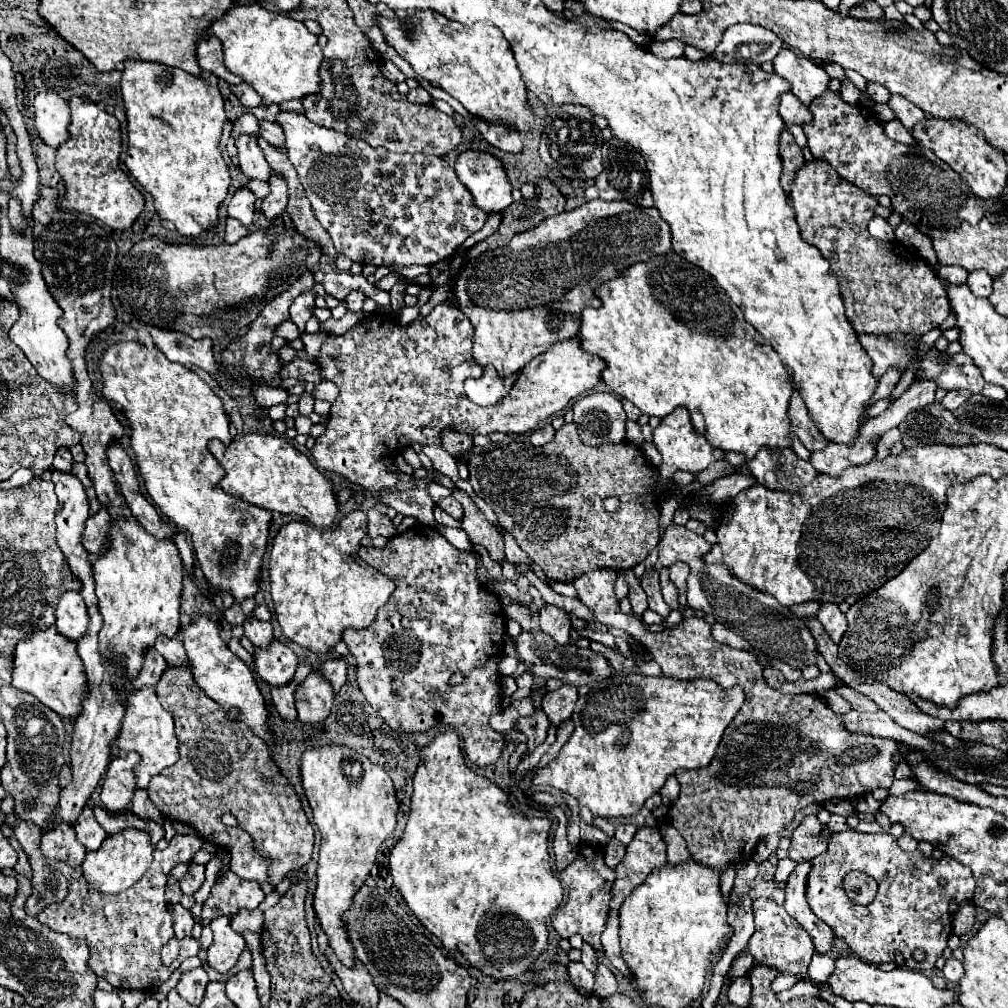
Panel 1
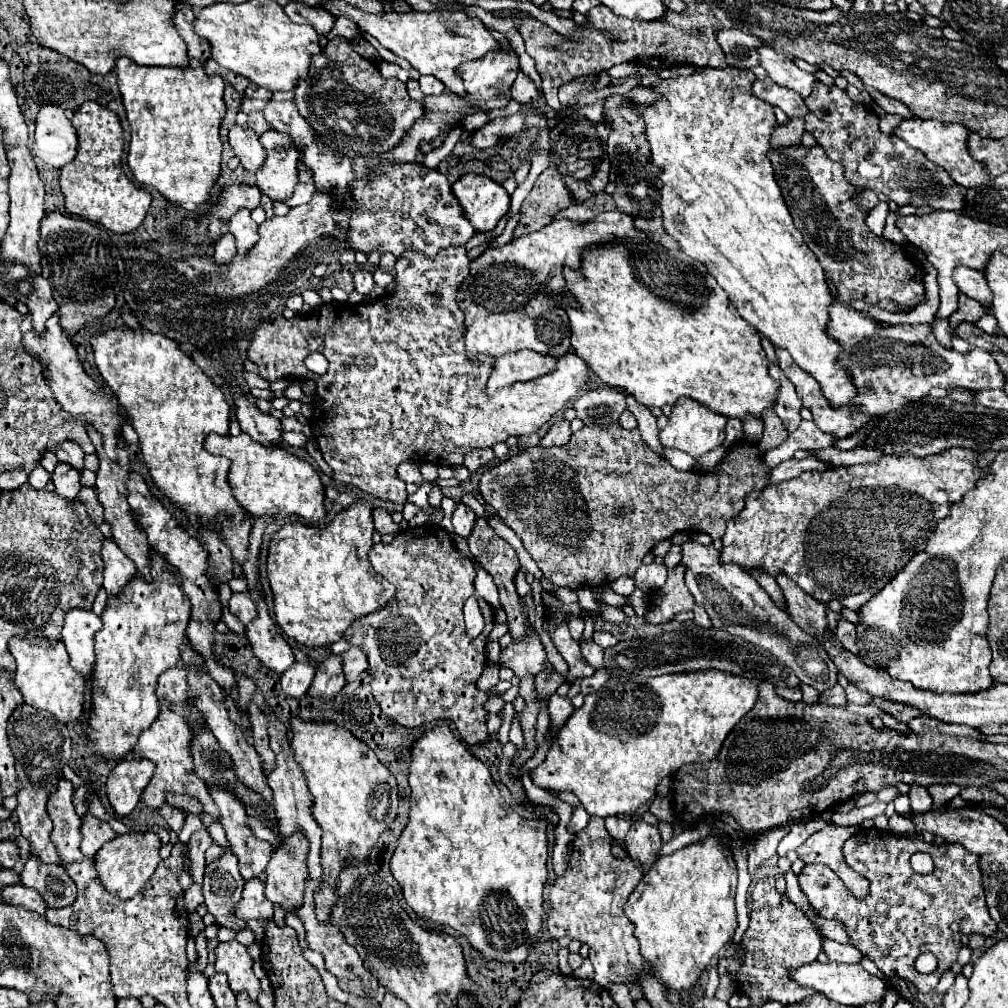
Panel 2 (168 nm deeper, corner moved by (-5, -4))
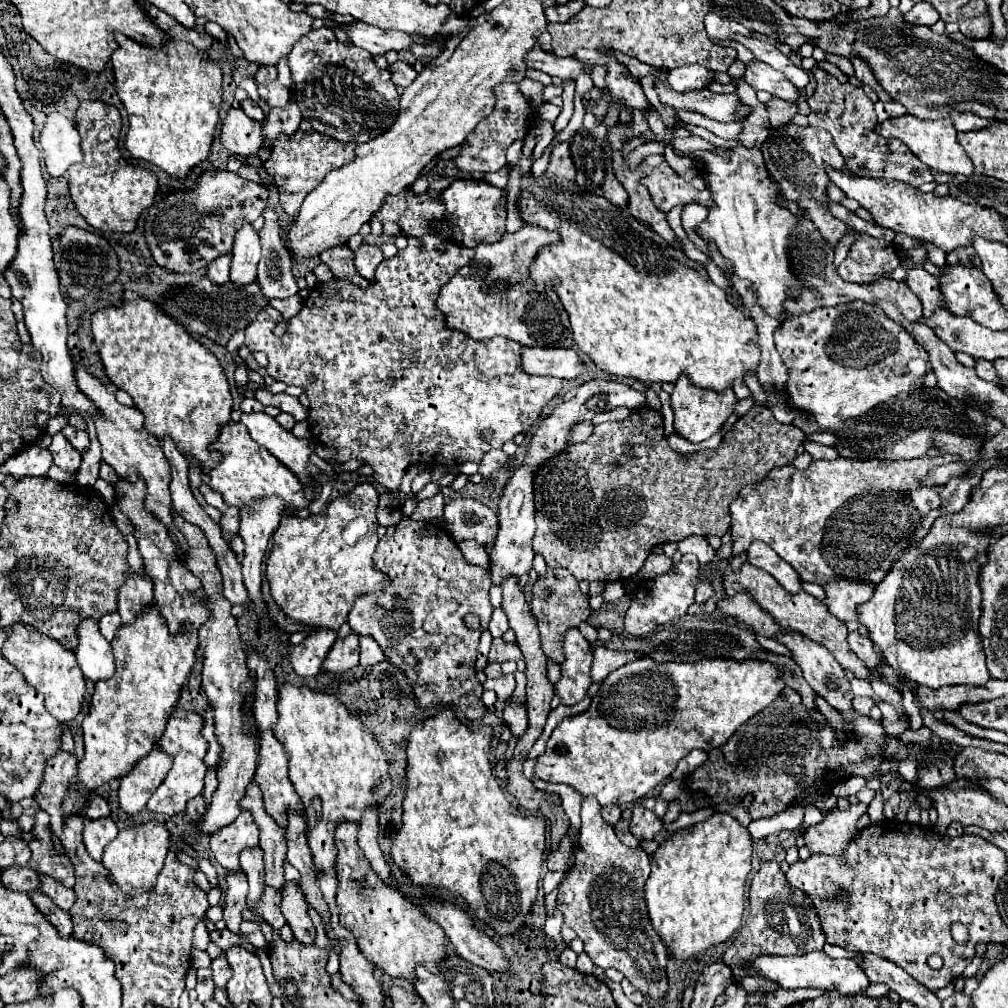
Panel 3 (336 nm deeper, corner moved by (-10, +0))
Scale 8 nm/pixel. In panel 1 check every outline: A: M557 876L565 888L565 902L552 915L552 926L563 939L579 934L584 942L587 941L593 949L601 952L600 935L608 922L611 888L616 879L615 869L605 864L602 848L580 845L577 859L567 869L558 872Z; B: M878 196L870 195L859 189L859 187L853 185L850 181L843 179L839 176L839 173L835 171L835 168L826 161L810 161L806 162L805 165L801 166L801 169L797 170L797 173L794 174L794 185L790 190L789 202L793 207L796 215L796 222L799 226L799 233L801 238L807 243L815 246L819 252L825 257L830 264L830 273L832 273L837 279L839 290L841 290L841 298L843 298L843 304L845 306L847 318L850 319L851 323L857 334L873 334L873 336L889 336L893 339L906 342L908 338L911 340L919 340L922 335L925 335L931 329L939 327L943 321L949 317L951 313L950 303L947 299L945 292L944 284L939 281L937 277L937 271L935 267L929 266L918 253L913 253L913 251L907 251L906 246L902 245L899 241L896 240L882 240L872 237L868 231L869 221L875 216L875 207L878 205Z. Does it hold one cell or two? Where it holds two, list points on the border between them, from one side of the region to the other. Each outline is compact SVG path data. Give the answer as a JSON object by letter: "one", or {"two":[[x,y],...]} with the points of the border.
{"A":"one","B":"one"}

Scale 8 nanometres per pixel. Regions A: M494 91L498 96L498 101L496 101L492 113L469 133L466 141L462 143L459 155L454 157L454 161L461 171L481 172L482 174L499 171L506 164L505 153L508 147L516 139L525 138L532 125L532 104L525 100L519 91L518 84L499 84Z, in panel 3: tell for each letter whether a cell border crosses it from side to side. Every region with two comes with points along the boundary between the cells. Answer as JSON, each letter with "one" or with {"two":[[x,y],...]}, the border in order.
{"A":"one"}

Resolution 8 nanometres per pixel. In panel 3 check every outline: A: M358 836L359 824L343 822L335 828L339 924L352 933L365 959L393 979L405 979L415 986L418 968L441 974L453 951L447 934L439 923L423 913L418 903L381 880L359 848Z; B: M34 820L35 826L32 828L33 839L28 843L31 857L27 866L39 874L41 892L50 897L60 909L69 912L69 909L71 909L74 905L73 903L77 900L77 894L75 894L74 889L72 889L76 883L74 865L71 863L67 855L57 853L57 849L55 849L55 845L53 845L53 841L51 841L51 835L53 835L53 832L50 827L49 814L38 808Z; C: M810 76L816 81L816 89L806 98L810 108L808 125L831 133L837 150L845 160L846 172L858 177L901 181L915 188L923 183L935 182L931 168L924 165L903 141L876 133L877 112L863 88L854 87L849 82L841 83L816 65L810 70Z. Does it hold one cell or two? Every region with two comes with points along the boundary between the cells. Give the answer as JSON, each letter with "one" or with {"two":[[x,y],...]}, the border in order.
{"A":"one","B":{"two":[[39,874],[50,874],[67,886],[72,887]]},"C":"one"}

